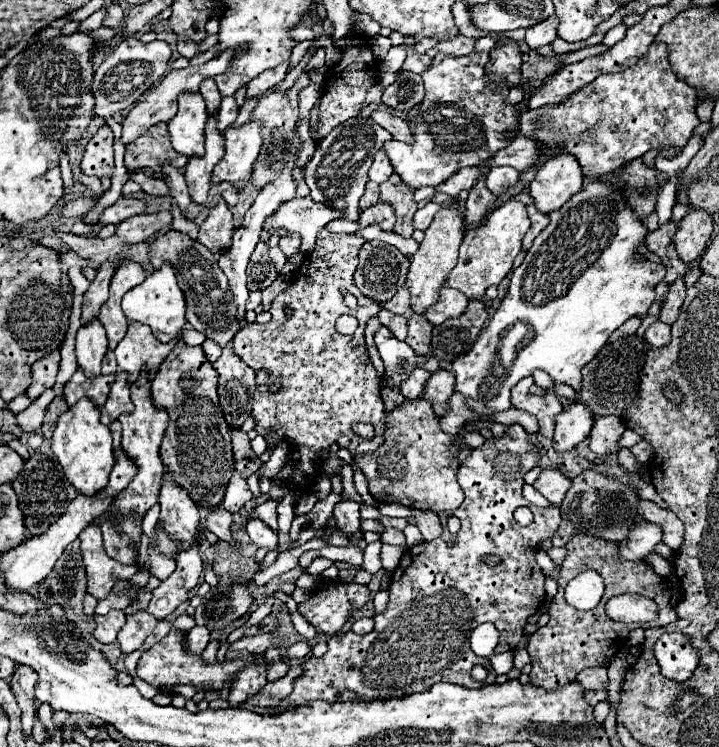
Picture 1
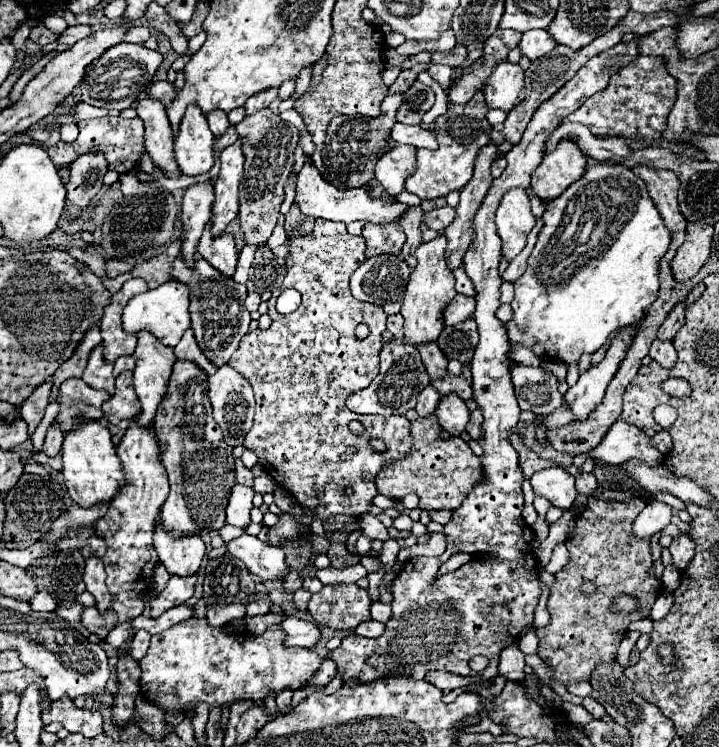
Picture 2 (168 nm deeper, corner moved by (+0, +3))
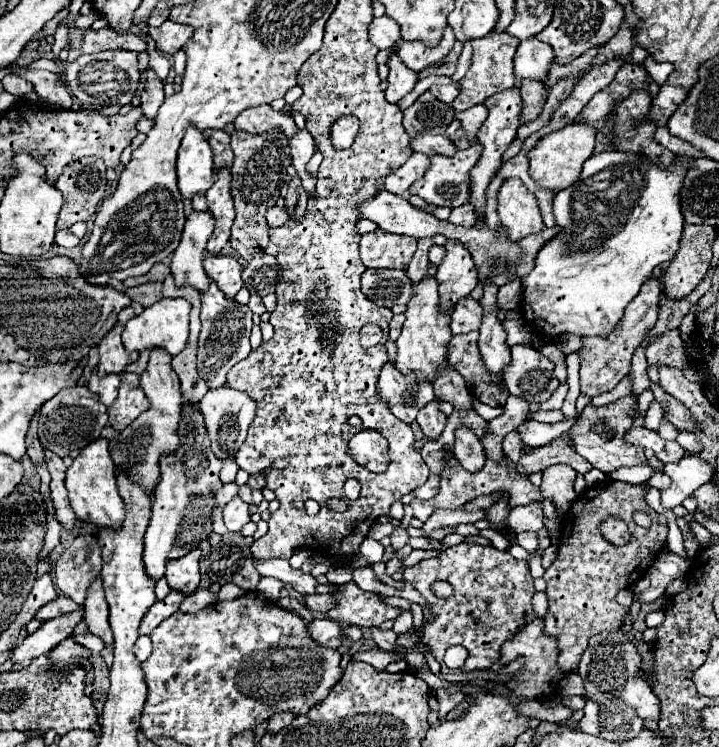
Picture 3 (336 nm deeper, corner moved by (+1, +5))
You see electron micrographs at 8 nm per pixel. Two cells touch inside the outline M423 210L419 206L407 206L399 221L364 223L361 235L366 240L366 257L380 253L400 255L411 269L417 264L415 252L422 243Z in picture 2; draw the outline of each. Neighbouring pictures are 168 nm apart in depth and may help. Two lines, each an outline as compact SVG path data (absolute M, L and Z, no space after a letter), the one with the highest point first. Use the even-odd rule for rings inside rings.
M407 206L407 211L401 214L398 221L406 237L406 241L404 241L400 252L400 258L411 269L417 264L415 252L417 251L417 247L422 243L422 229L420 227L423 214L423 210L419 206Z
M398 221L386 223L364 223L362 237L366 240L366 257L380 253L400 255L406 237Z

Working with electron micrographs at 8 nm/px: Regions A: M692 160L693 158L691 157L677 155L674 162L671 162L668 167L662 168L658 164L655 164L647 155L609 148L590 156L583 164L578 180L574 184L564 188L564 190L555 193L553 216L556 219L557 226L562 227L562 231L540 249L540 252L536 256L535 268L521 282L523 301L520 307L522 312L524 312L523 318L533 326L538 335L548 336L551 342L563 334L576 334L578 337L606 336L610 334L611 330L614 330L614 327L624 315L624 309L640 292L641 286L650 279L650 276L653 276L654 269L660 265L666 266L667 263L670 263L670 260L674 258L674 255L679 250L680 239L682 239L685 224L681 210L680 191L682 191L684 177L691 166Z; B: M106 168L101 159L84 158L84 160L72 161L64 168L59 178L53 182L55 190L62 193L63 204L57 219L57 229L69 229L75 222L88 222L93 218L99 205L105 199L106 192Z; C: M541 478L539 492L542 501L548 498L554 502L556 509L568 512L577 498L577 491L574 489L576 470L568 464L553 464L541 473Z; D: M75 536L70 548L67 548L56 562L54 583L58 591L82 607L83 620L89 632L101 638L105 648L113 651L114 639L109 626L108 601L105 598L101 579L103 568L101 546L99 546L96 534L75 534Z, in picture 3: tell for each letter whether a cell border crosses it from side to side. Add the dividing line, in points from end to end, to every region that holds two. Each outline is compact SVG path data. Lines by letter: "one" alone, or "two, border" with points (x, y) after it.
A: one
B: one
C: one
D: two, border (100, 577), (96, 577), (91, 582), (82, 606)

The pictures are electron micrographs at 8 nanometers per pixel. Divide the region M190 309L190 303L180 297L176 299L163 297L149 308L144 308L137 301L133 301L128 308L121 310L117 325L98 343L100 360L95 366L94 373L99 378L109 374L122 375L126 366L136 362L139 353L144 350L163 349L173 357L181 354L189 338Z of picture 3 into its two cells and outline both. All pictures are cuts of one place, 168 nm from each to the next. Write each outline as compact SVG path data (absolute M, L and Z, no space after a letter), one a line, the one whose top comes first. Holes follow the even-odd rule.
M161 298L158 303L145 308L139 316L128 321L121 334L121 341L128 352L163 349L166 353L181 354L189 338L189 314L191 305L184 298Z
M133 301L128 308L121 310L120 315L118 315L117 325L98 343L100 360L97 366L95 366L94 373L99 378L106 377L109 374L122 375L125 373L126 366L138 360L139 352L128 352L122 344L121 334L128 321L139 316L143 310L145 310L144 307L137 301Z

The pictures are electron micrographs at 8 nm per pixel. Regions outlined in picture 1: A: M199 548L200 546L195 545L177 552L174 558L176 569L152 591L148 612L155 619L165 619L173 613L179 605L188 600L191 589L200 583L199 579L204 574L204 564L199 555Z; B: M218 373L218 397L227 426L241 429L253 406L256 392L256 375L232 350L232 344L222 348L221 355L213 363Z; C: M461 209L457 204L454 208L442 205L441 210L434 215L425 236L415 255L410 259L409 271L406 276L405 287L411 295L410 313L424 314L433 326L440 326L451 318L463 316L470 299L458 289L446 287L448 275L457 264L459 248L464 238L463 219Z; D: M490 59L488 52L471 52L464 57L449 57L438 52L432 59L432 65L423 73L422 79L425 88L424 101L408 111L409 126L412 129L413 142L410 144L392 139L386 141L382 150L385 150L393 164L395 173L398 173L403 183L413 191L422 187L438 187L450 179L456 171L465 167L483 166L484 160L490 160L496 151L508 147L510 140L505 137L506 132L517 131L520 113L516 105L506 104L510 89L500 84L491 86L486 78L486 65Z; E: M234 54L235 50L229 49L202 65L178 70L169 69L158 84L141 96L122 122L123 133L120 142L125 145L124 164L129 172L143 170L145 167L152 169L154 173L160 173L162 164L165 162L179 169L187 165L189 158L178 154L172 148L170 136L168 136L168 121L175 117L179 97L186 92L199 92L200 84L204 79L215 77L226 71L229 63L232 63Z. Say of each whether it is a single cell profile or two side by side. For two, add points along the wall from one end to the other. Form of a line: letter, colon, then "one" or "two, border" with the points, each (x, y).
A: one
B: one
C: two, border (445, 286), (440, 289), (438, 298), (424, 314)
D: one
E: two, border (167, 123), (161, 121), (149, 126), (137, 138), (125, 145)

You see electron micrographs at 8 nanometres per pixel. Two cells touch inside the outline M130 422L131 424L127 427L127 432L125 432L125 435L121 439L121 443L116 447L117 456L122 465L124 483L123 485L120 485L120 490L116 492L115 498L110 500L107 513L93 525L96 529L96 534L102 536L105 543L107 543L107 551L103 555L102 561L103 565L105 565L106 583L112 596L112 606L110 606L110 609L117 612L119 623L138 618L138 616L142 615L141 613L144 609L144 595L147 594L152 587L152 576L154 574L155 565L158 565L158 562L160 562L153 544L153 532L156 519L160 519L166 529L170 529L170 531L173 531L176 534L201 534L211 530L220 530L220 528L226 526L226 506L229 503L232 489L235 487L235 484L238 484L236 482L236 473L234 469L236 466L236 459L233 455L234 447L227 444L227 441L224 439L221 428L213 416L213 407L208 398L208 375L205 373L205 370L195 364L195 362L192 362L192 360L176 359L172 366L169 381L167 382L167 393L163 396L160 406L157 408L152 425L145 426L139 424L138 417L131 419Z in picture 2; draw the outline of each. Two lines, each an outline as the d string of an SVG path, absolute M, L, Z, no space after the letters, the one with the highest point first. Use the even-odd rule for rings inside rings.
M176 359L167 393L157 408L152 426L161 445L170 490L158 519L176 534L205 533L226 526L226 506L236 482L234 447L227 444L208 398L208 375L187 359Z
M138 417L131 419L130 422L131 424L127 427L127 432L121 439L121 443L116 447L117 456L122 465L124 483L120 485L120 490L116 492L115 498L110 500L107 513L93 525L96 529L96 534L102 536L105 543L107 543L107 551L103 555L102 561L103 565L105 565L106 583L112 596L110 609L117 612L119 623L142 615L144 595L152 587L155 565L160 562L153 544L153 532L156 519L170 490L167 473L161 463L161 445L159 439L157 439L155 427L139 424Z

